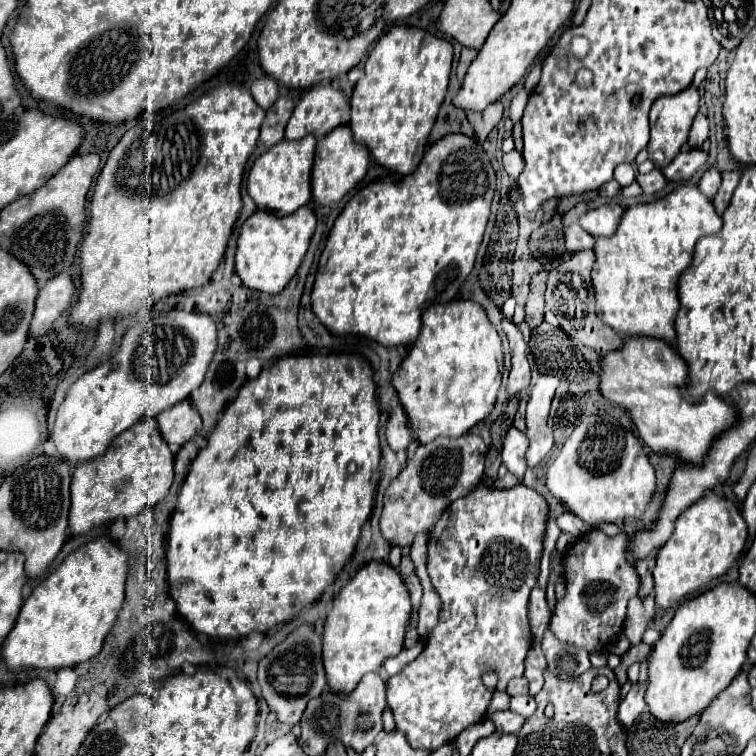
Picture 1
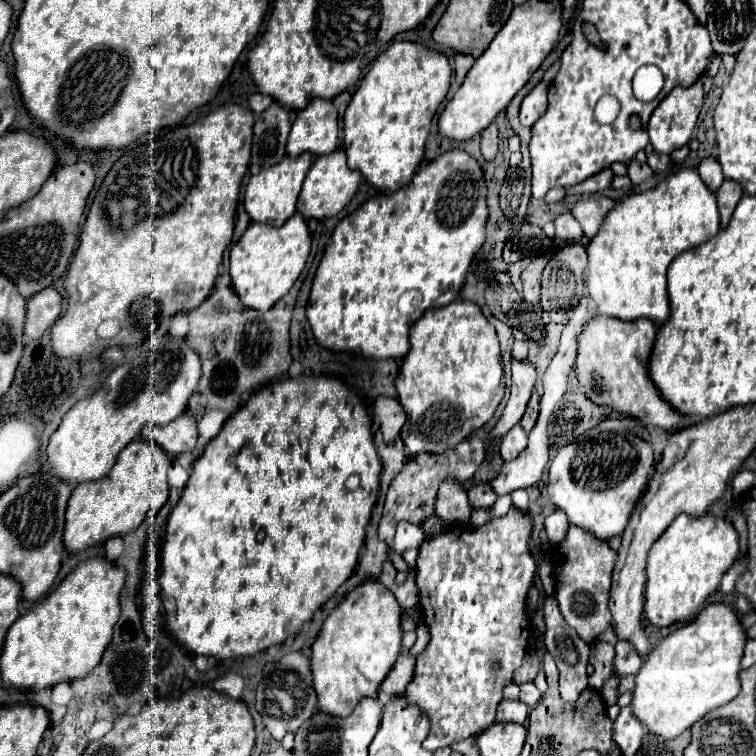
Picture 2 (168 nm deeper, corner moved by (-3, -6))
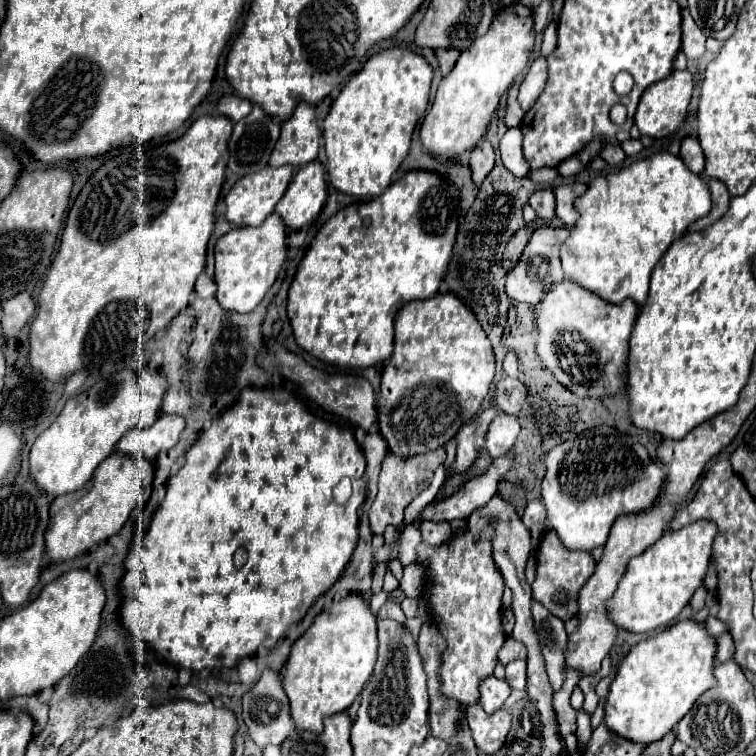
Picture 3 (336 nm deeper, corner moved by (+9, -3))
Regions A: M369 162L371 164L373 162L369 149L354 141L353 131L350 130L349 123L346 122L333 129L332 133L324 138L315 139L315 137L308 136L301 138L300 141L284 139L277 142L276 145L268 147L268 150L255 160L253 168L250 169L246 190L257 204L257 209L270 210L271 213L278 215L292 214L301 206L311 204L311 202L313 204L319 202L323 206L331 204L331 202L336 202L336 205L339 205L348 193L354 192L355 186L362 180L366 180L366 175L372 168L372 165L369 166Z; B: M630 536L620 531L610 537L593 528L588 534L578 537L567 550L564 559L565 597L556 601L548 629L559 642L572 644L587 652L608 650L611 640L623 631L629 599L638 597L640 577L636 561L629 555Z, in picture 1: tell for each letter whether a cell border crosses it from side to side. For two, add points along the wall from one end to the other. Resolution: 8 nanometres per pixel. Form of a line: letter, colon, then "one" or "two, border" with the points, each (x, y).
A: two, border (318, 139), (315, 143), (310, 173), (312, 201)
B: one

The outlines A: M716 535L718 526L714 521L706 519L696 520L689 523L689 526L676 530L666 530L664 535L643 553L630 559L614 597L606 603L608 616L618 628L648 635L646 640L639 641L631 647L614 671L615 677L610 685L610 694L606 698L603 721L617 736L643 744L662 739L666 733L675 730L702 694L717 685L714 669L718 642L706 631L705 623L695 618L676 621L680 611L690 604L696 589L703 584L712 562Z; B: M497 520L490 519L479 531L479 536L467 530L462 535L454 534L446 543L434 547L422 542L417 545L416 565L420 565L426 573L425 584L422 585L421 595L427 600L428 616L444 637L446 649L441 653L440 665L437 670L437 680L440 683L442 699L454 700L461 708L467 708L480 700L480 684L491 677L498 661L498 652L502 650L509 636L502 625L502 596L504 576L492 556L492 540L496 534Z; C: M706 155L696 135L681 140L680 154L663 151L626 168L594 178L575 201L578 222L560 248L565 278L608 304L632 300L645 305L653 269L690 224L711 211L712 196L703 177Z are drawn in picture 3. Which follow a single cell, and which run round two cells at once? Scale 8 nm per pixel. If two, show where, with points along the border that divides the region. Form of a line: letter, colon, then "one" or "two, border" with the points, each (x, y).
A: two, border (676, 621), (668, 627), (648, 635)
B: one
C: two, border (679, 155), (690, 171), (702, 176)

